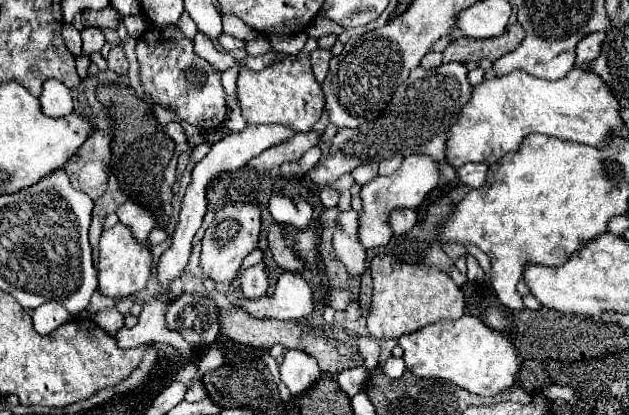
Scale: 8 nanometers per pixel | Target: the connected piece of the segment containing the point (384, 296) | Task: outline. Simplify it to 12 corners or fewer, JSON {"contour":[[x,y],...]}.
{"contour":[[371,259],[373,339],[463,315],[463,291],[435,265]]}

